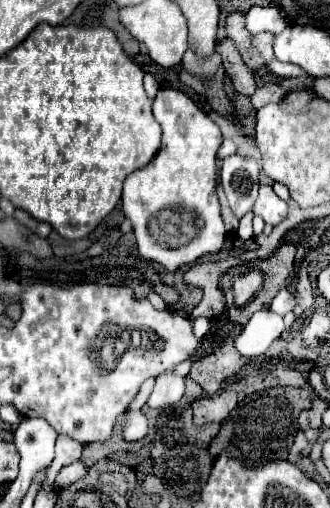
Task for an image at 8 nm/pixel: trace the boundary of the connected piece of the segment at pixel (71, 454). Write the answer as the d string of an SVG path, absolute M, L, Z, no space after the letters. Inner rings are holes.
M58 436L56 438L56 458L54 458L54 462L48 466L48 478L46 478L46 482L42 484L42 490L44 488L50 488L50 484L54 482L54 478L58 476L58 472L64 468L64 466L68 466L68 464L72 464L74 460L78 460L80 456L82 456L82 444L78 444L76 440L70 440L70 436Z

